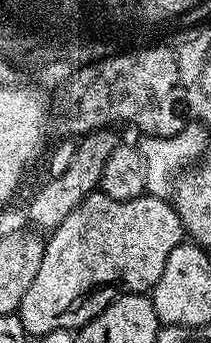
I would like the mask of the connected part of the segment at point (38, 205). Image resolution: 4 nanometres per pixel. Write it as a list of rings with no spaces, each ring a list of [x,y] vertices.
[[[112,129],[88,132],[77,142],[76,152],[66,173],[62,177],[49,178],[33,193],[32,200],[28,203],[28,219],[34,226],[41,227],[44,233],[51,233],[58,225],[62,225],[62,221],[66,221],[66,217],[70,217],[74,209],[78,209],[78,205],[87,195],[99,188],[102,169],[106,169],[110,153],[114,153],[114,149],[122,143],[122,139],[114,132]]]

